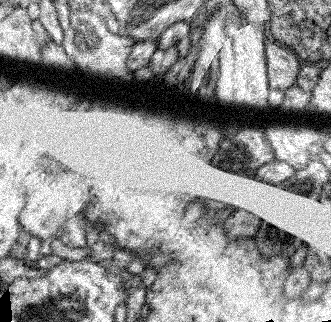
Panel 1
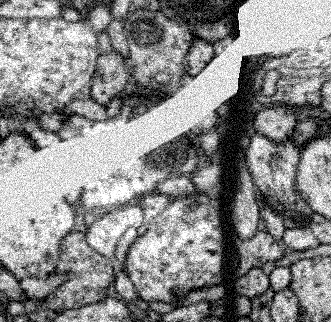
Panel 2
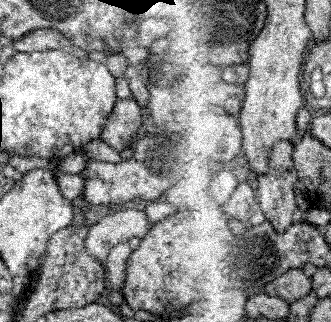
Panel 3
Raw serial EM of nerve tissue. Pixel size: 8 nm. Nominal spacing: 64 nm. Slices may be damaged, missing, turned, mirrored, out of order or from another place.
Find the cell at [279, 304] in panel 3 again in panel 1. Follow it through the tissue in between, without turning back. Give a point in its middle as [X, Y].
[239, 224]

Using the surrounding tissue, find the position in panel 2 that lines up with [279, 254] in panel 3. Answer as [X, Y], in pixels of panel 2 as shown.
[244, 256]

